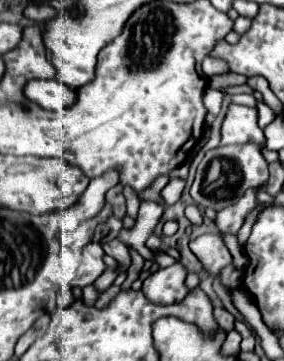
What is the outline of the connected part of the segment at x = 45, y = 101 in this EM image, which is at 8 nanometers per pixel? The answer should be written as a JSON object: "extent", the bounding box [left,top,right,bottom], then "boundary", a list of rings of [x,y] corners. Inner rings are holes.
{"extent":[24,80,76,110],"boundary":[[[28,80],[24,86],[24,96],[46,110],[70,108],[76,100],[76,92],[58,80]]]}

